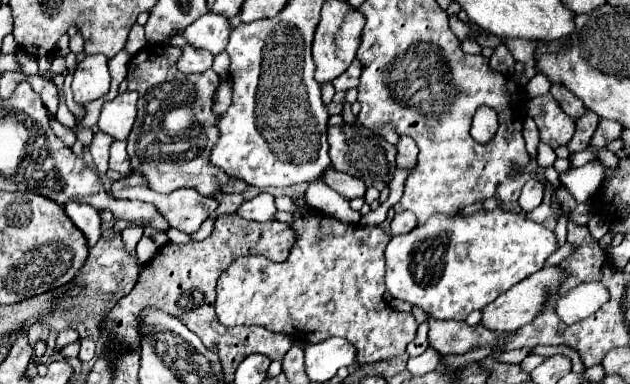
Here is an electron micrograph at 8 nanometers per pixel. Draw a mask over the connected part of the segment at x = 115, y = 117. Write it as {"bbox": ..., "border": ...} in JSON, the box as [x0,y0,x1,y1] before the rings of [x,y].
{"bbox":[99,91,139,139],"border":[[[125,91],[113,101],[107,101],[99,117],[99,129],[109,133],[113,139],[127,139],[137,117],[137,99],[139,95],[135,91]]]}

